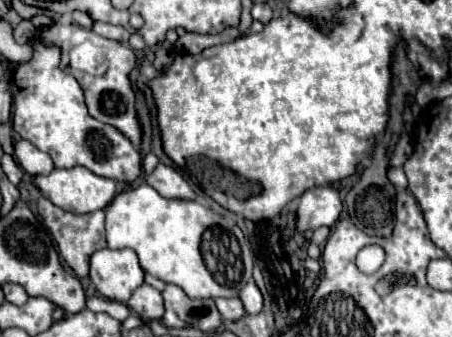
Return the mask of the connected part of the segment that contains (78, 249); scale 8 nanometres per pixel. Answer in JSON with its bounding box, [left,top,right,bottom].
[37,196,107,278]

